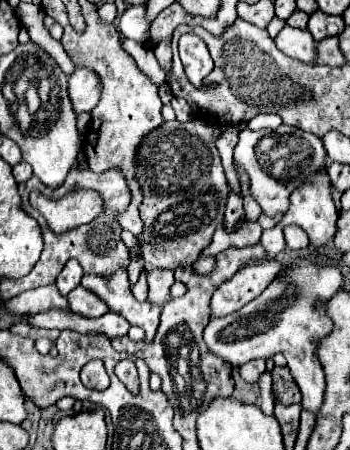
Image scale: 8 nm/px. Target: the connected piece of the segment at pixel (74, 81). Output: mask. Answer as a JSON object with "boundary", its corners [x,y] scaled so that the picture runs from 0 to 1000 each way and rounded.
{"boundary":[[[220,151],[197,173],[197,218],[214,253],[260,249],[266,236],[283,227],[289,213],[283,200],[289,200],[283,173],[249,151]]]}

